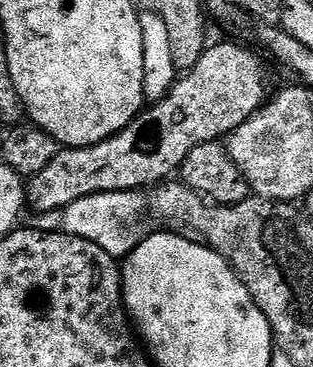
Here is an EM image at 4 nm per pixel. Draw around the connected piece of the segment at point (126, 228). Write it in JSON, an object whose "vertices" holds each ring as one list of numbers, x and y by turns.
{"vertices":[[141,191,87,195,83,199,75,199,75,203,71,203,63,211,63,217,65,217,63,229,64,232,103,247,107,255,124,259,146,236,147,229,141,226,141,220,145,217,145,209,147,213,147,197]]}

